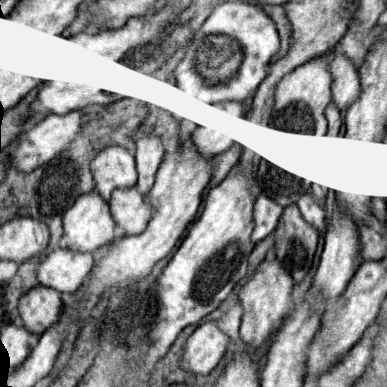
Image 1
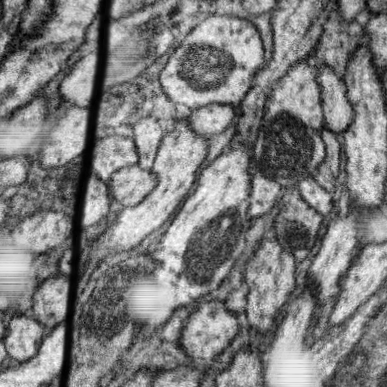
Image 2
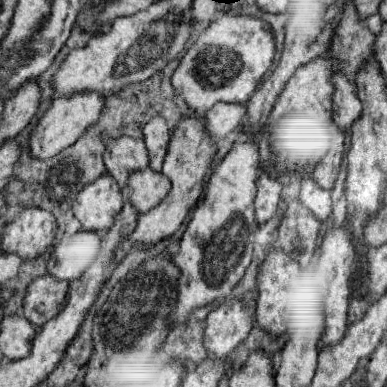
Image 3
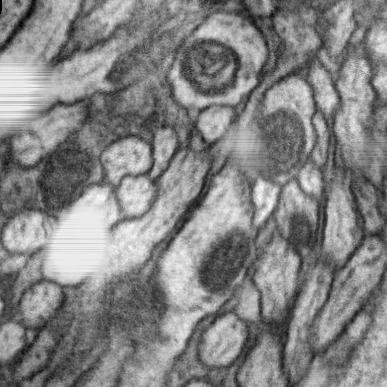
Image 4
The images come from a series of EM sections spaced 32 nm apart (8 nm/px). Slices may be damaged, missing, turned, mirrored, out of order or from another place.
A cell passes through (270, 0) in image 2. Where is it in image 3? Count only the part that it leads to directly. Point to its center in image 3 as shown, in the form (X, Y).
(272, 1)

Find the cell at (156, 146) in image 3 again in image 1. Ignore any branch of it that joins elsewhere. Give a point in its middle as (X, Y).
(149, 153)

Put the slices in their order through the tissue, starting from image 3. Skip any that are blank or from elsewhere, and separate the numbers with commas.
3, 2, 1, 4

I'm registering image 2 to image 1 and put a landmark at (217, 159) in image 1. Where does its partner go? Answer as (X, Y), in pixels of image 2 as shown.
(209, 142)

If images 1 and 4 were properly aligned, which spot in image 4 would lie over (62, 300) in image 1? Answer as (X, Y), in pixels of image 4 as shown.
(66, 294)

